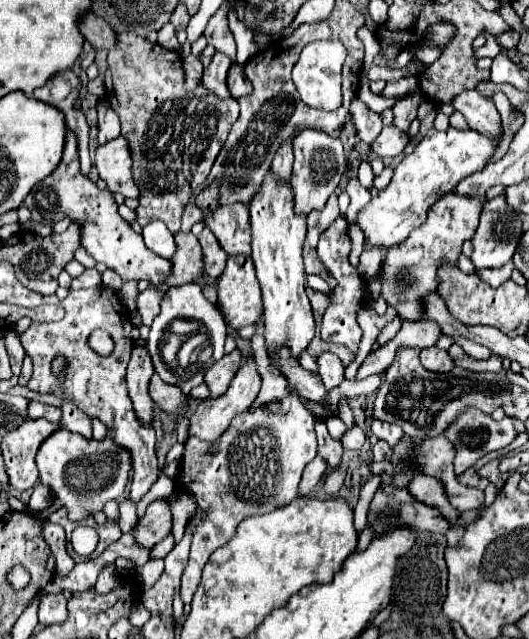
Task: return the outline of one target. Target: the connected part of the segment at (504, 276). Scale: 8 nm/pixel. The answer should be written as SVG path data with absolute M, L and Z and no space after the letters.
M507 262L503 268L499 268L499 270L495 270L495 268L491 268L491 270L475 270L475 274L481 278L481 280L485 280L489 286L499 286L501 282L507 282L509 280L509 276L511 276L511 272L513 272L513 264L511 262Z

